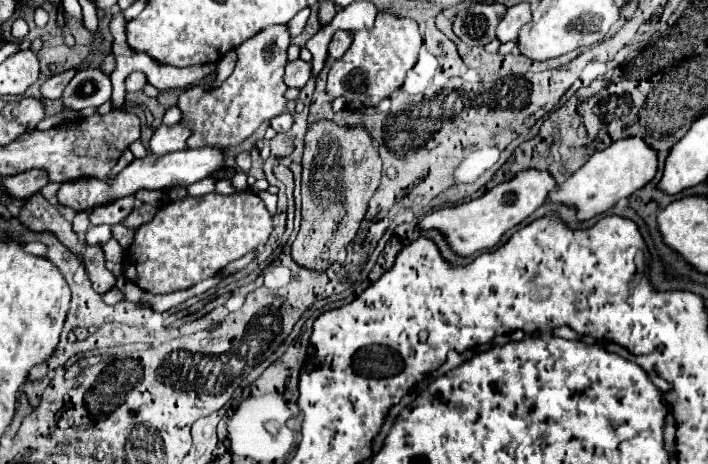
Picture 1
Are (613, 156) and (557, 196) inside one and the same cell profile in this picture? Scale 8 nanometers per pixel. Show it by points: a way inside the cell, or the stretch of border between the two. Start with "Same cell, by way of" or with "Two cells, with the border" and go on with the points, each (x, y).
Same cell, by way of (591, 183)

